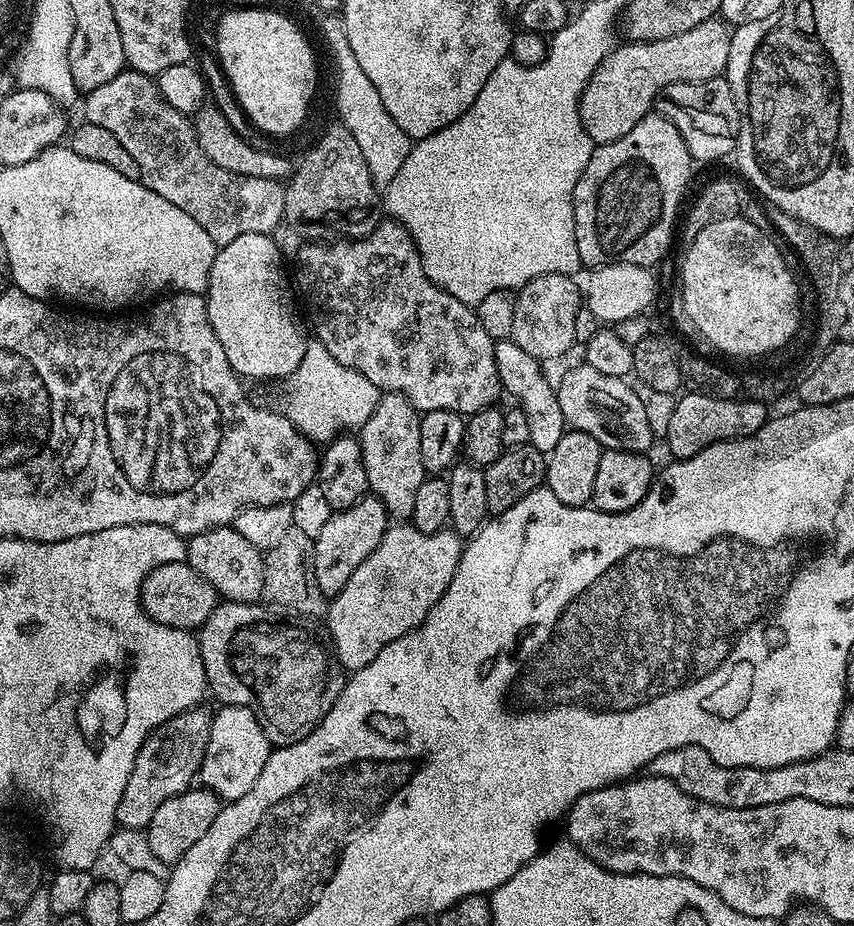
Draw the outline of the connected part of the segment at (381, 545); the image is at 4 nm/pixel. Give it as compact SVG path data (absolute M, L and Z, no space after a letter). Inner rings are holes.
M410 522L393 523L378 542L378 550L350 574L350 582L336 596L331 597L326 613L326 631L331 639L332 648L340 660L341 668L354 673L362 666L374 662L378 654L390 642L402 638L402 634L410 634L424 619L426 614L442 598L446 586L454 578L454 570L458 570L460 555L464 553L465 541L458 533L445 530L443 532L423 532Z

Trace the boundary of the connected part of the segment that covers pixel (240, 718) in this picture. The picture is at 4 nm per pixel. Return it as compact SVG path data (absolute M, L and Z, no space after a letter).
M221 705L218 710L213 713L207 748L197 777L199 783L219 796L221 801L231 802L254 786L268 761L272 745L249 708Z

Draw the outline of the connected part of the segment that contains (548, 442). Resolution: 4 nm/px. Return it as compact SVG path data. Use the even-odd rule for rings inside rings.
M510 338L496 341L494 362L498 366L498 378L503 391L507 395L509 392L510 395L516 396L515 403L526 414L526 426L530 426L528 443L541 450L558 446L558 438L562 438L562 434L566 430L566 423L556 397L557 389L552 380L550 382L544 377L545 365L531 357Z

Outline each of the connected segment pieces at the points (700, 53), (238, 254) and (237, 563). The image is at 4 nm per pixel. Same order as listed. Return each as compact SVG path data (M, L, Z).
M713 18L694 26L694 30L686 30L686 34L674 34L674 38L624 42L613 48L580 95L580 124L590 134L593 145L614 142L622 138L622 134L630 134L630 130L653 111L657 96L666 86L678 82L702 82L721 75L728 66L731 41L729 25L723 19Z
M242 234L242 238L234 238L234 242L223 245L217 251L210 270L206 293L208 317L214 326L214 334L218 334L218 342L222 342L222 350L226 350L226 358L230 358L230 366L245 381L280 380L291 375L298 370L310 341L294 295L293 281L289 273L288 276L284 273L284 260L280 257L280 251L281 245L276 244L271 235Z
M230 526L207 528L186 540L186 562L214 586L217 597L239 604L254 604L264 594L264 552L250 546L238 530Z

